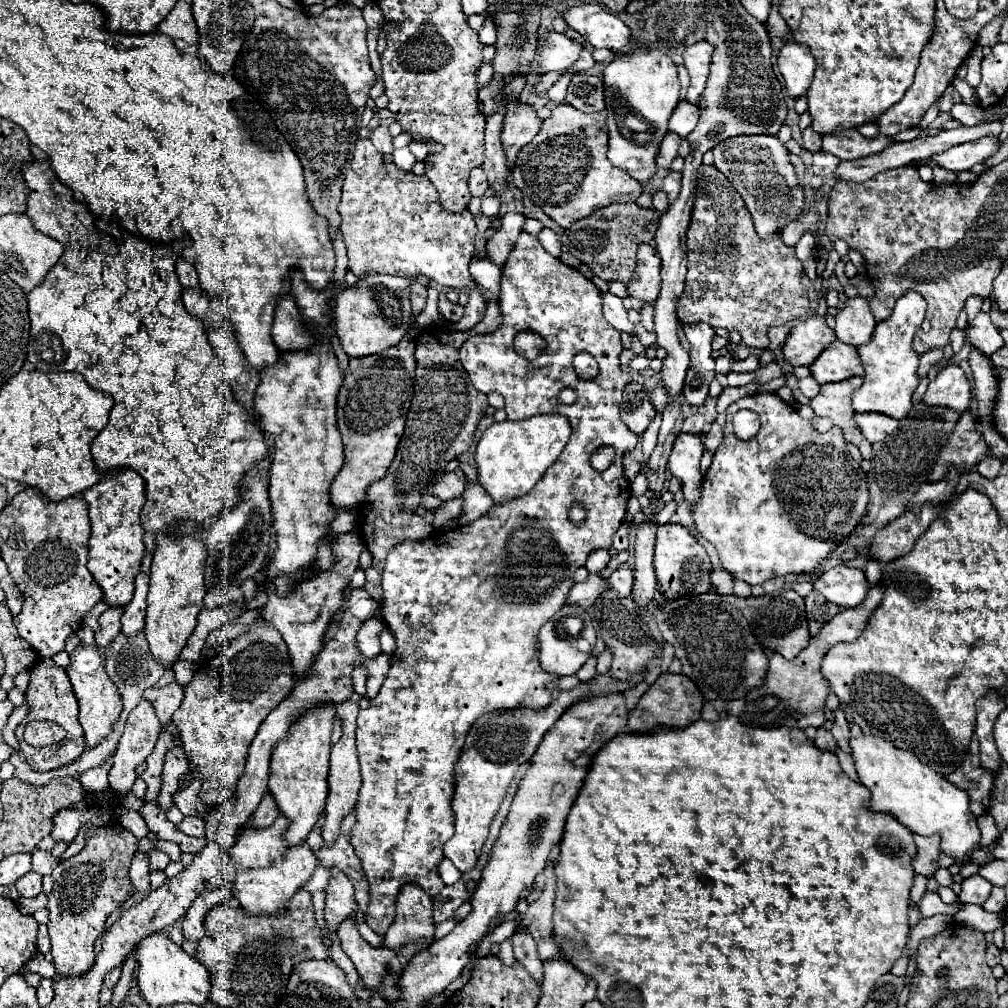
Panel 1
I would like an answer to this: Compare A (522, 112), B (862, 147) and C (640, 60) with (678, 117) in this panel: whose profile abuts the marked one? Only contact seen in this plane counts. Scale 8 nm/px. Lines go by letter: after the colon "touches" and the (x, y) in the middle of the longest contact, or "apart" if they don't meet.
A: apart
B: apart
C: touches (670, 116)

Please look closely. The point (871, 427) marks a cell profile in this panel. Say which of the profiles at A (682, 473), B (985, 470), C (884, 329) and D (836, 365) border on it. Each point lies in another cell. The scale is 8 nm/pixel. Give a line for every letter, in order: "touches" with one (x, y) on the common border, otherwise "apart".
A: apart
B: apart
C: touches (881, 412)
D: apart

